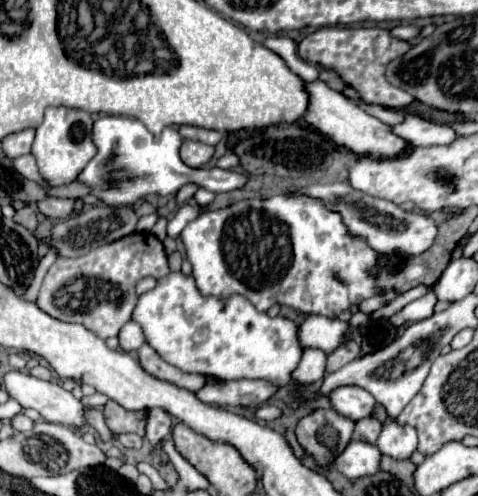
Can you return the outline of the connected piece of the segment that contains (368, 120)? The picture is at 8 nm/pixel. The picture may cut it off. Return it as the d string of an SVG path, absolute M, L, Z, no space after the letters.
M316 80L316 82L308 82L306 90L310 92L310 106L308 112L304 116L304 120L314 126L316 130L320 130L322 134L330 136L336 144L346 146L348 150L356 152L356 154L366 154L372 158L396 158L402 152L406 152L412 142L404 140L402 136L394 134L392 126L380 122L378 118L370 116L368 112L364 112L358 104L354 104L352 100L348 100L342 92L330 90L324 82Z

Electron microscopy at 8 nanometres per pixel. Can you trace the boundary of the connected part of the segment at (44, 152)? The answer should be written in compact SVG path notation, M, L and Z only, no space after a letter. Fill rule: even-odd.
M50 106L50 108L46 108L44 122L36 128L36 138L34 138L34 144L32 144L32 154L38 160L40 174L52 186L74 182L76 180L76 174L96 154L96 146L92 146L92 140L90 140L92 122L94 120L92 120L92 116L86 110L76 110L76 108L68 108L68 106ZM76 126L84 134L82 140L76 140L74 138L74 128Z

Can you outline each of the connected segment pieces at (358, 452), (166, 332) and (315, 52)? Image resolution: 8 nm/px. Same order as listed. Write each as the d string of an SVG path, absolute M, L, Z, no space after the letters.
M350 442L348 450L336 458L336 470L346 478L364 478L380 472L382 452L368 442Z
M170 272L156 288L142 294L132 314L146 334L146 342L170 364L184 372L204 374L218 380L270 380L290 386L290 372L296 368L302 348L296 338L296 324L286 318L270 318L258 312L248 300L232 296L228 302L204 298L192 276Z
M320 28L298 44L298 54L310 64L332 66L342 82L352 86L366 102L376 102L388 108L406 108L414 98L408 92L392 86L384 72L386 64L404 54L408 48L408 42L392 38L388 30L382 28Z

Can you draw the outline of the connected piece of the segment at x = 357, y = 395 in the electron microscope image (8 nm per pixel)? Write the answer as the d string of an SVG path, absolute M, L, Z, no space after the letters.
M342 386L340 390L334 390L330 396L332 408L340 412L342 416L358 422L362 418L374 416L376 400L372 394L368 394L364 388L358 386Z

